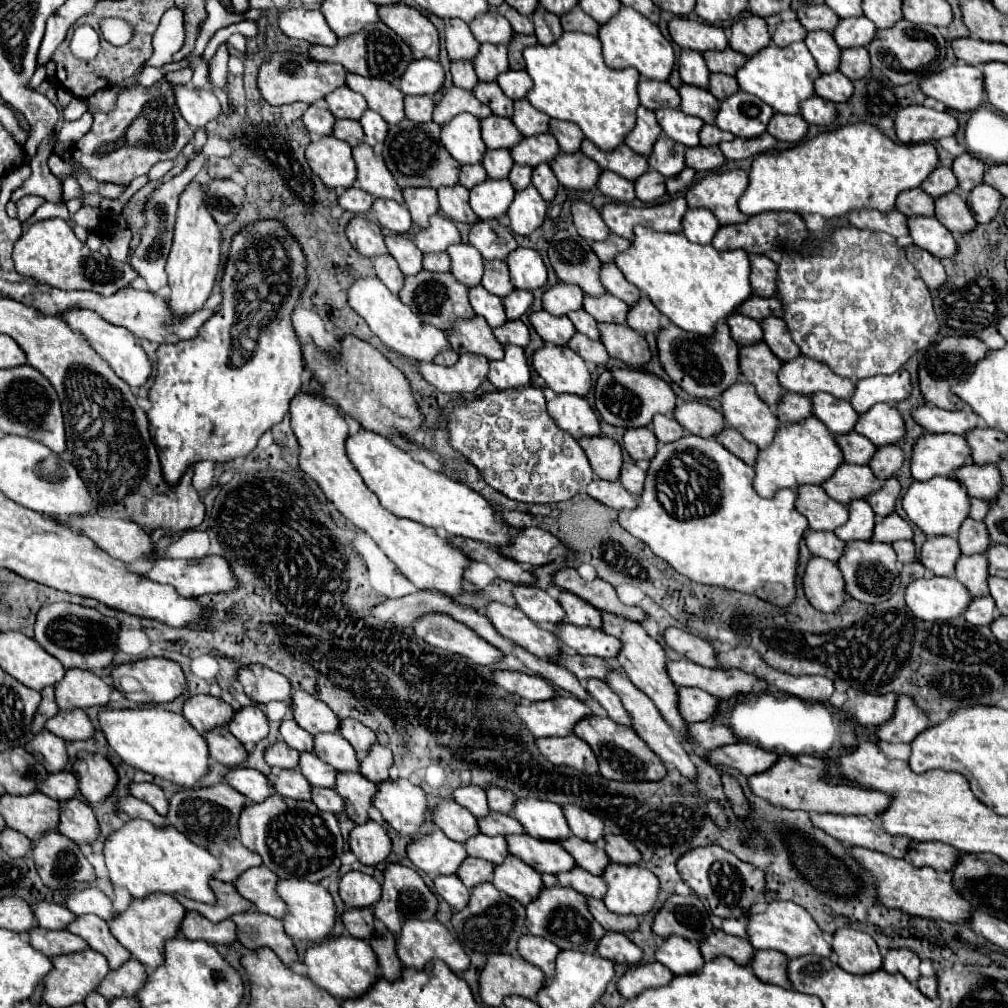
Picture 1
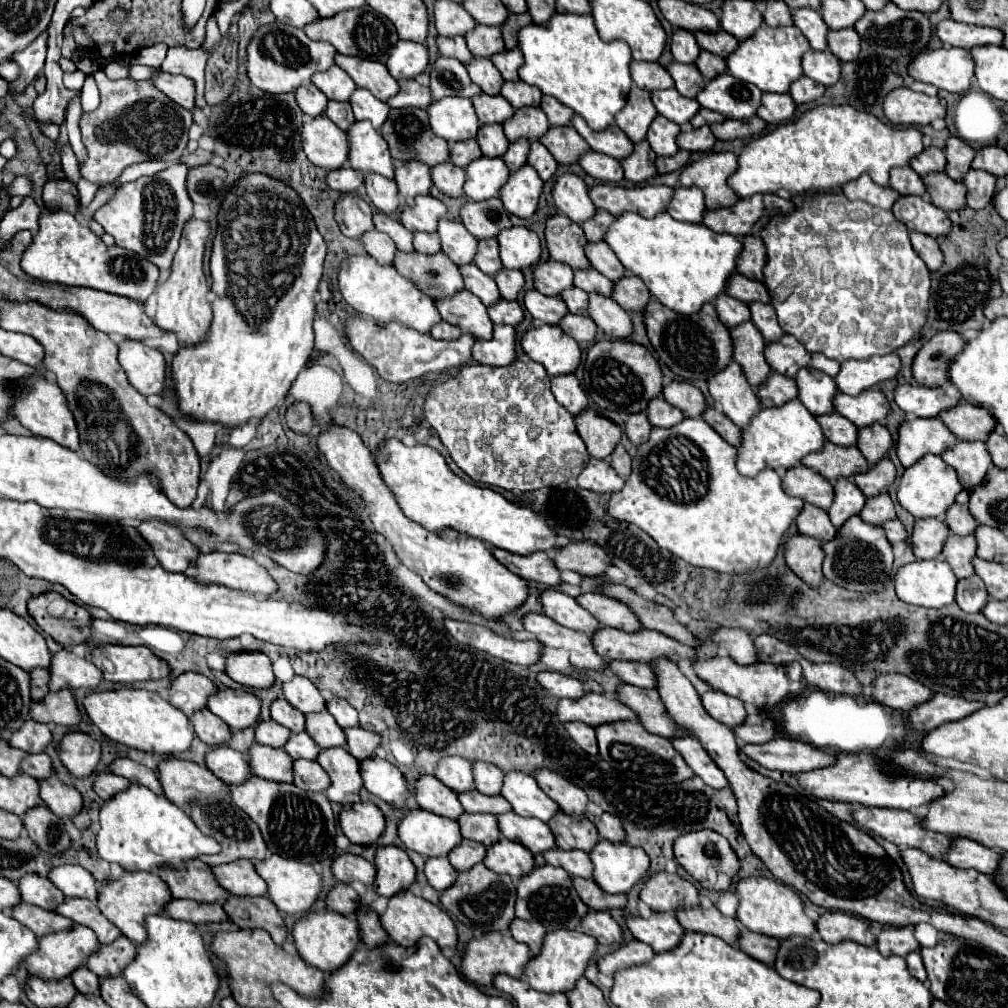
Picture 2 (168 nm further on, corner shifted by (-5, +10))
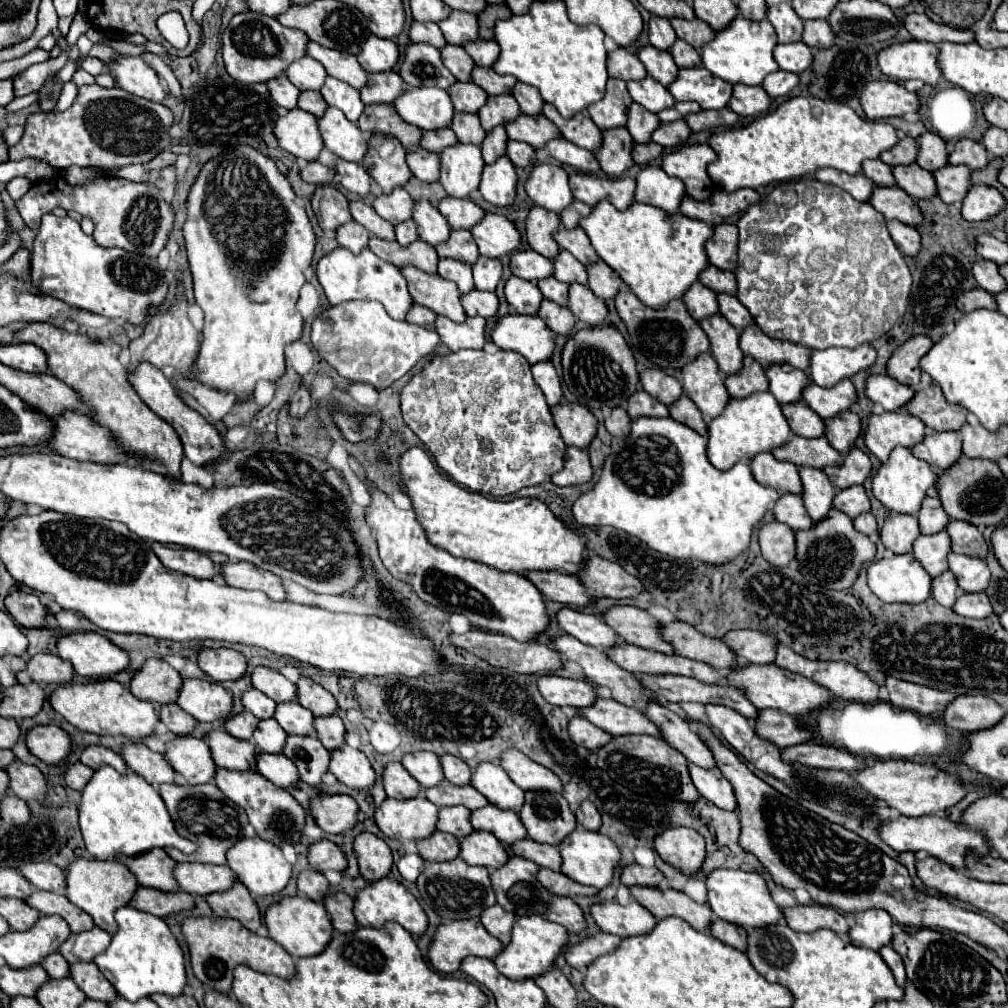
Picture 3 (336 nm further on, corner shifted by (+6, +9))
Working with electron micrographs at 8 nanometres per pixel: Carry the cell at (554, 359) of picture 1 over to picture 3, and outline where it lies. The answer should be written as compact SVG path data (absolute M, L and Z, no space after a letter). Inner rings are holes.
M507 315L499 319L491 339L505 351L521 353L531 365L549 361L555 351L553 333L537 315Z

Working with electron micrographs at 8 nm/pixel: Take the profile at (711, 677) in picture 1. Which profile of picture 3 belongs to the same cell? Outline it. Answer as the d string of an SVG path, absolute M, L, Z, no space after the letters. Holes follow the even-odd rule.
M775 663L769 665L735 665L729 669L729 675L725 675L725 683L731 687L737 687L745 693L745 697L757 707L757 709L779 709L791 715L807 715L809 711L827 705L831 701L831 693L825 691L821 685L809 681L803 675L791 673L787 669L777 667Z

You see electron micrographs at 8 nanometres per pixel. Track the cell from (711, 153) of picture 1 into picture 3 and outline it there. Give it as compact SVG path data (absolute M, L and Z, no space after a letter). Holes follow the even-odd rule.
M675 121L671 125L661 125L659 129L655 129L653 141L667 149L673 149L673 147L685 145L689 135L691 135L691 129L689 129L687 121Z

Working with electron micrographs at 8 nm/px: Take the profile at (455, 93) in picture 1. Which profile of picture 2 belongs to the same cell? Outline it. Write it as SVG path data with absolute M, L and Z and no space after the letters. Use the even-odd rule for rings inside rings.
M438 56L430 66L430 92L434 100L440 100L444 96L472 98L482 90L470 80L462 62L448 56Z

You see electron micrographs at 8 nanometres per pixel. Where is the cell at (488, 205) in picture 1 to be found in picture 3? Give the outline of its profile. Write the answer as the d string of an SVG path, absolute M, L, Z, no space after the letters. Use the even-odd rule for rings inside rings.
M453 145L445 149L441 155L441 185L447 195L465 199L471 191L475 191L481 183L485 161L481 157L481 149L475 145Z

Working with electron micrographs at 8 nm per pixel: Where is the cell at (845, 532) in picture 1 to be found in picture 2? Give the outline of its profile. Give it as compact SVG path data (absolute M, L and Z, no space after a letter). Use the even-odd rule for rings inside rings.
M844 476L834 480L832 486L834 486L834 504L830 506L828 516L834 528L838 530L850 516L860 514L866 496L858 490L858 486L850 478L844 478Z

